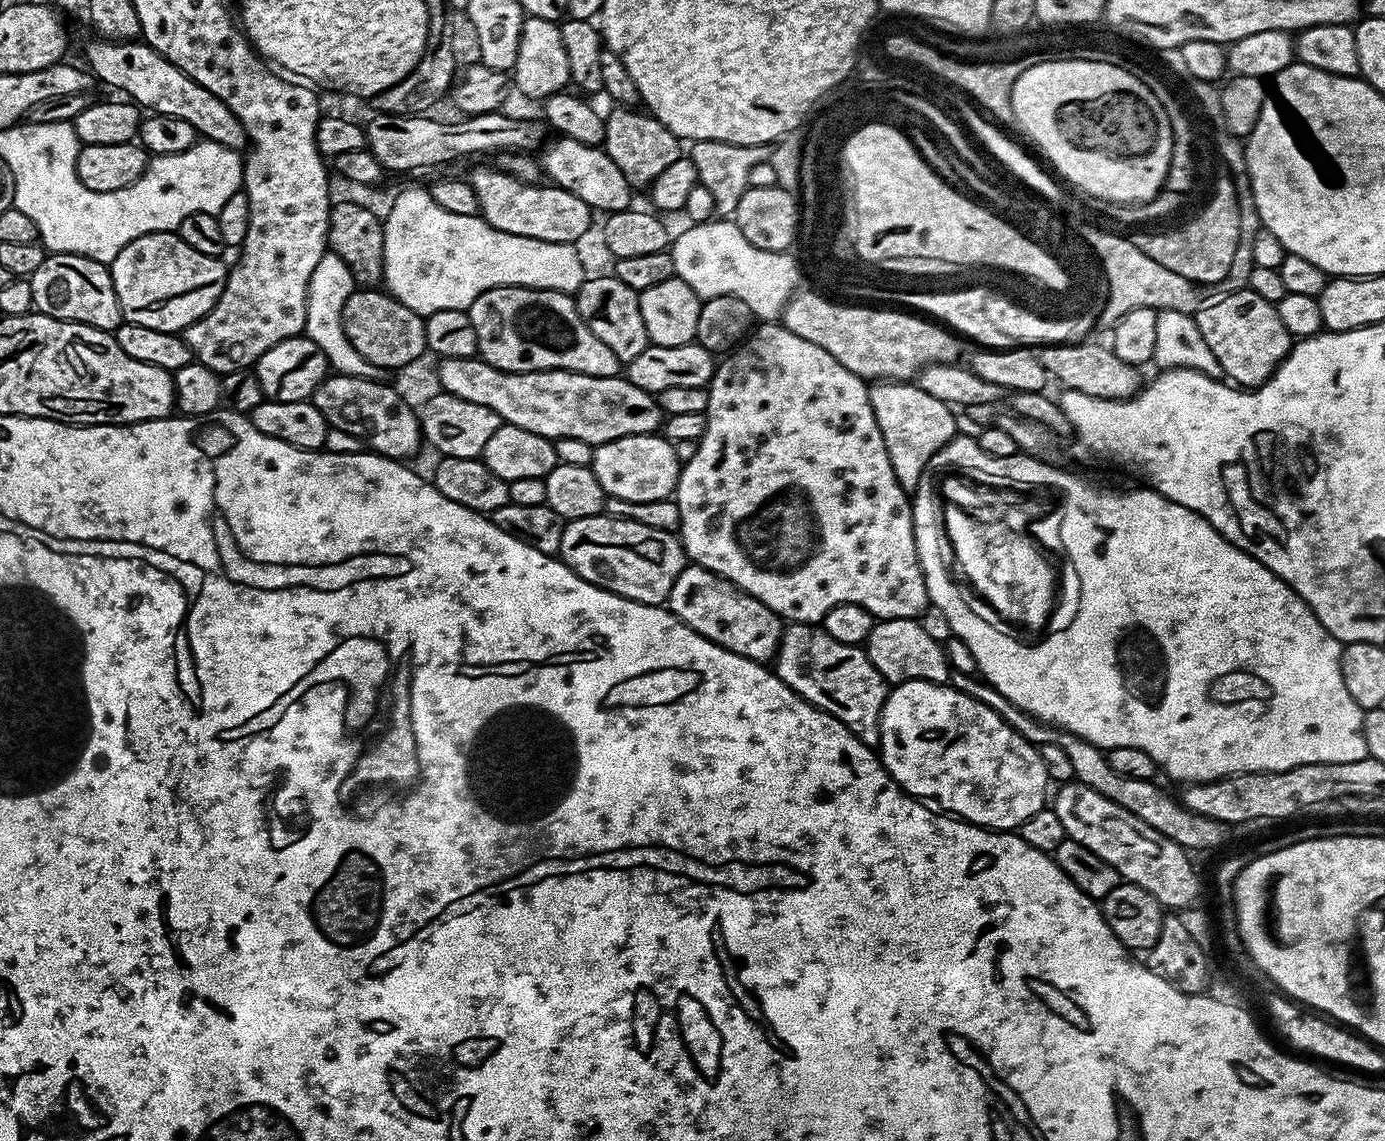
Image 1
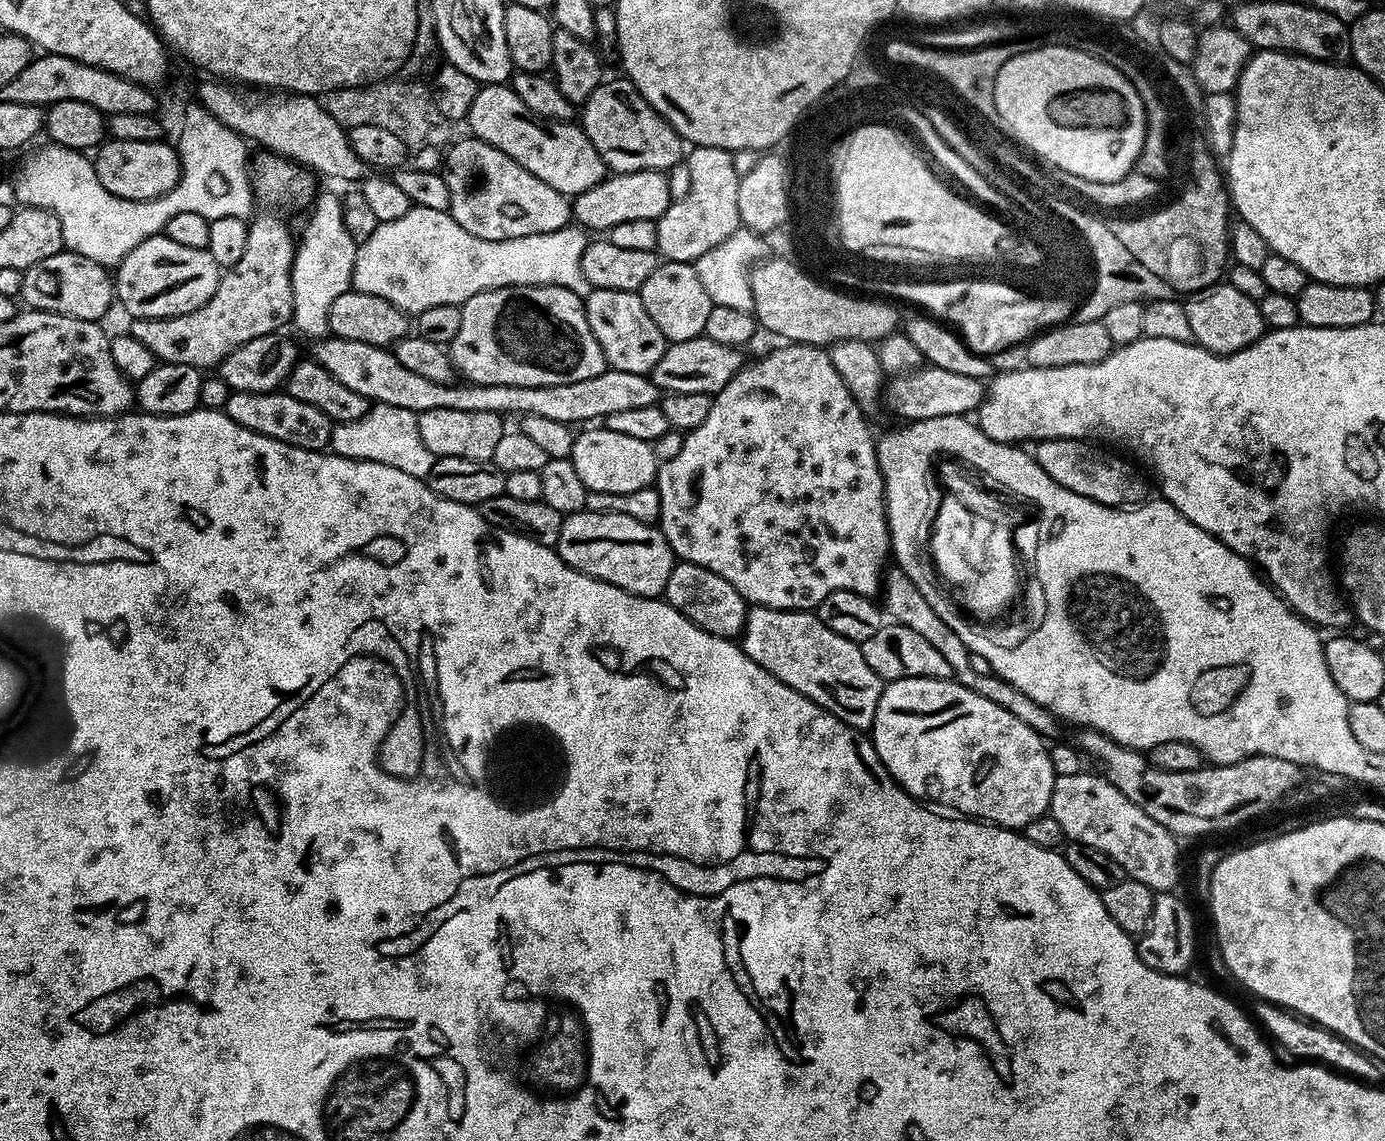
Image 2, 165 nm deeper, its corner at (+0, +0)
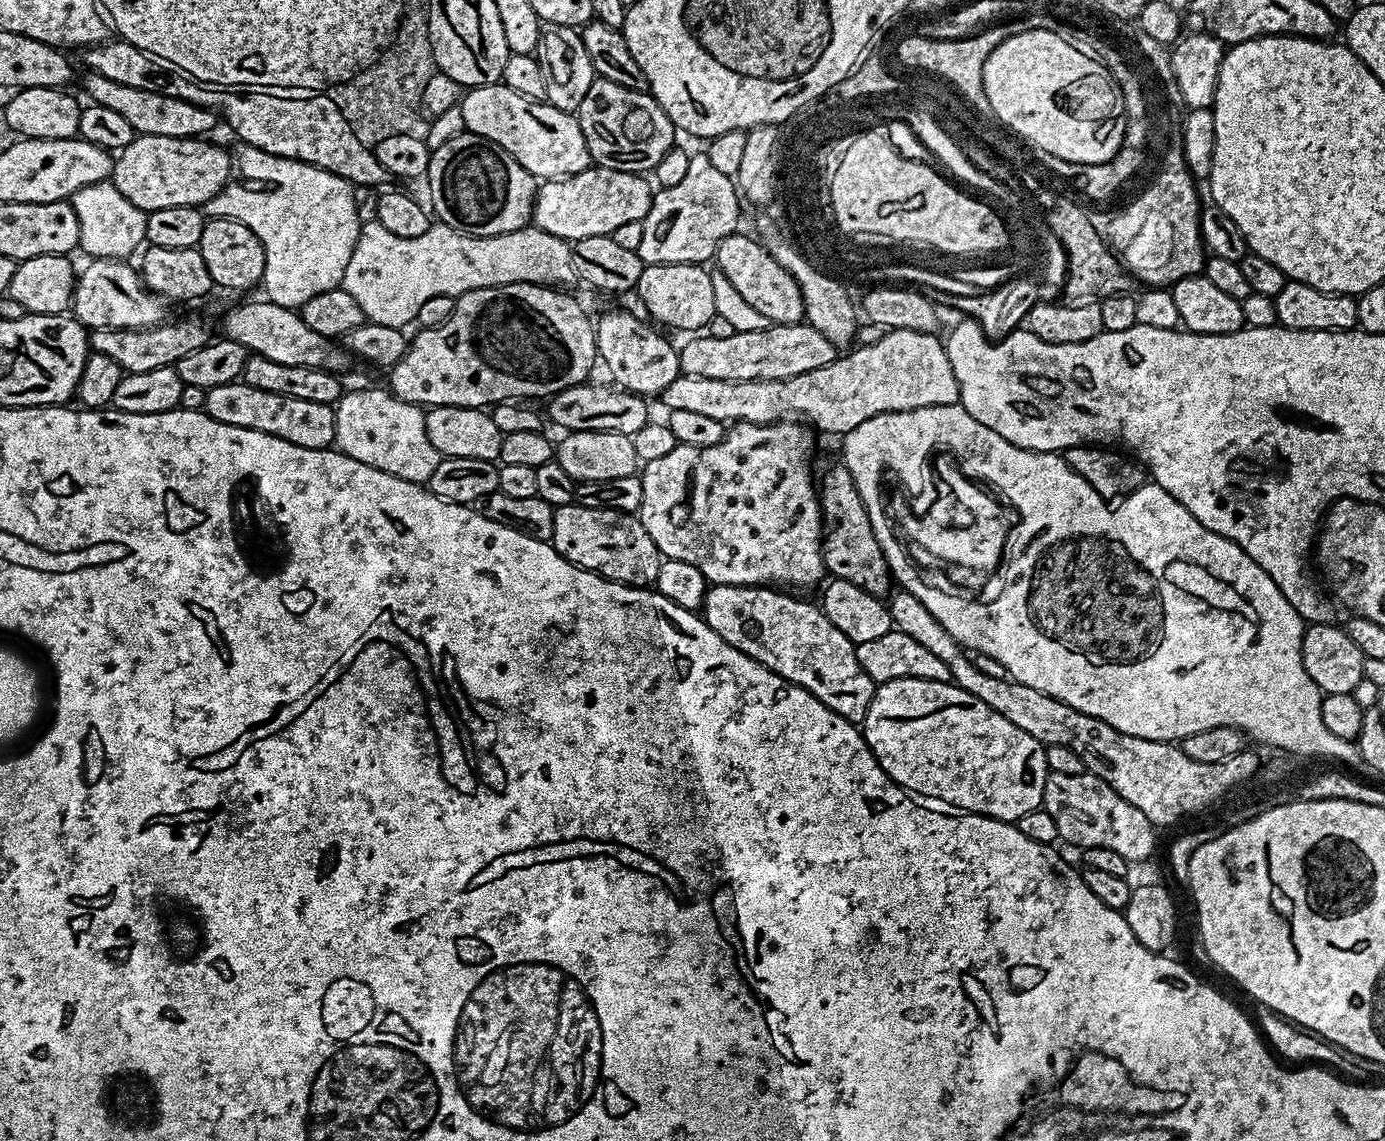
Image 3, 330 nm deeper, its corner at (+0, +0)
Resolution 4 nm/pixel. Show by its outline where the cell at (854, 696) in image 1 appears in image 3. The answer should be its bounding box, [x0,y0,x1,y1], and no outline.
[702,584,878,725]

